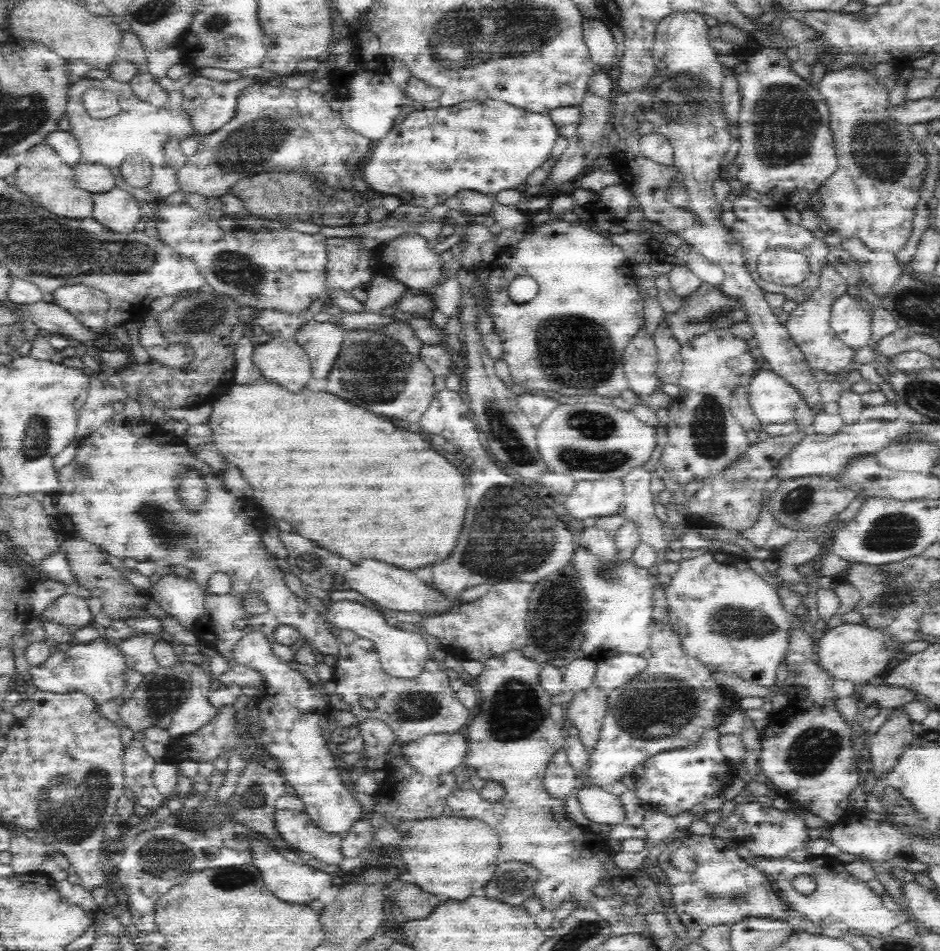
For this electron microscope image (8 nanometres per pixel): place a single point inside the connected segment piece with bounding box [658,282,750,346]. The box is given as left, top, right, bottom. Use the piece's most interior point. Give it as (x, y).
(707, 308)

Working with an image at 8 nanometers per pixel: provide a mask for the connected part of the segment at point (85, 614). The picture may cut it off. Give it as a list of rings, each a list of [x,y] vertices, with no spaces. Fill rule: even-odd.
[[[64,594],[58,600],[54,600],[46,608],[44,616],[48,620],[64,624],[72,630],[78,630],[78,628],[84,628],[84,626],[94,626],[94,616],[90,612],[88,600],[74,596],[74,594]]]

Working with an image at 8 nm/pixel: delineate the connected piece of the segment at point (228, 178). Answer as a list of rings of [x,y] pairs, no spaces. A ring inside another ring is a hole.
[[[254,84],[238,100],[238,112],[224,128],[198,138],[200,148],[188,158],[186,168],[178,172],[180,190],[202,194],[212,202],[230,194],[234,184],[244,176],[258,174],[268,168],[298,170],[306,168],[322,180],[322,184],[338,190],[354,190],[350,176],[352,166],[360,168],[370,154],[372,140],[352,132],[338,112],[332,112],[322,94],[308,88],[290,90],[268,84]],[[350,168],[350,170],[348,170]]]

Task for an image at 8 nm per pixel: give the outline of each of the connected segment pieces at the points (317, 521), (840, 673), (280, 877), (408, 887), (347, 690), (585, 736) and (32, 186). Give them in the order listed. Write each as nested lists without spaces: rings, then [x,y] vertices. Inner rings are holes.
[[[252,380],[248,384],[234,384],[224,396],[220,396],[218,400],[214,400],[210,404],[210,414],[208,414],[206,426],[210,428],[210,444],[212,444],[214,452],[218,452],[228,466],[238,468],[238,472],[244,476],[244,480],[254,490],[256,506],[266,516],[270,516],[270,518],[274,516],[276,520],[290,522],[292,528],[302,538],[308,538],[318,548],[324,548],[332,554],[342,554],[340,558],[346,558],[352,564],[360,562],[360,558],[372,558],[372,560],[386,562],[386,564],[392,564],[392,566],[408,570],[408,572],[444,562],[444,558],[448,558],[448,554],[456,546],[456,540],[460,536],[460,530],[462,530],[462,520],[464,520],[464,512],[466,512],[464,476],[446,458],[442,458],[438,452],[430,450],[420,434],[406,432],[400,426],[394,428],[394,424],[388,418],[370,414],[358,406],[352,406],[346,400],[338,398],[336,394],[324,392],[324,388],[316,388],[316,390],[312,390],[312,388],[316,388],[316,386],[314,384],[304,386],[302,392],[292,394],[284,386],[274,384],[274,382]]]
[[[840,624],[832,630],[826,630],[820,640],[816,640],[816,660],[818,666],[824,668],[824,672],[832,680],[850,680],[858,686],[870,686],[876,684],[884,674],[894,654],[894,644],[890,642],[888,634],[884,630],[874,630],[866,624]]]
[[[256,842],[254,848],[256,848],[254,866],[258,866],[260,872],[264,874],[266,888],[268,888],[274,896],[278,896],[278,898],[282,898],[282,900],[286,900],[286,902],[296,902],[296,904],[300,904],[300,902],[306,902],[306,904],[308,904],[308,902],[314,902],[314,900],[320,898],[320,894],[322,894],[326,888],[334,886],[334,882],[336,882],[336,876],[326,874],[326,872],[320,872],[316,866],[310,868],[310,866],[294,864],[294,862],[286,860],[276,848],[268,848],[268,846],[264,846],[262,842]]]
[[[404,884],[404,886],[398,890],[396,904],[398,904],[398,908],[402,910],[402,914],[404,914],[408,920],[416,920],[416,918],[422,918],[422,916],[426,916],[428,912],[432,912],[432,908],[436,908],[440,902],[438,902],[436,896],[420,890],[418,886],[414,886],[414,884]]]
[[[358,638],[350,646],[342,644],[338,652],[334,678],[338,688],[334,698],[344,700],[348,706],[352,706],[352,714],[360,720],[358,724],[362,724],[368,718],[382,720],[392,728],[392,732],[398,738],[394,748],[426,734],[460,734],[466,730],[466,726],[474,720],[476,712],[466,708],[466,704],[458,698],[458,692],[452,692],[450,678],[446,676],[444,668],[436,664],[436,660],[430,658],[422,676],[414,680],[400,680],[386,676],[386,672],[382,670],[380,654],[374,646],[376,644],[366,638]],[[362,698],[372,698],[376,702],[376,710],[366,710],[360,704]]]
[[[596,686],[578,692],[570,702],[566,710],[568,726],[574,726],[578,730],[578,738],[586,746],[586,750],[594,750],[598,746],[606,710],[608,710],[608,694]]]
[[[48,142],[30,148],[28,154],[20,160],[20,168],[16,172],[16,190],[62,218],[88,220],[94,212],[94,196],[76,186],[76,170],[68,166]]]

